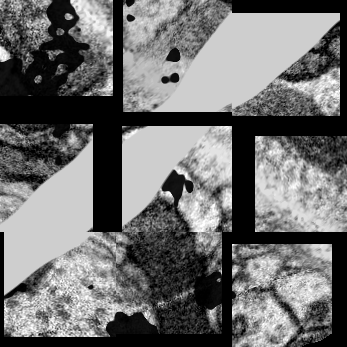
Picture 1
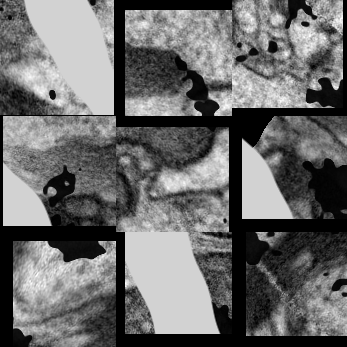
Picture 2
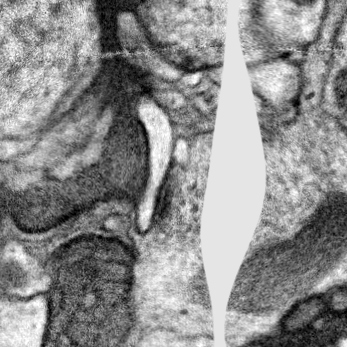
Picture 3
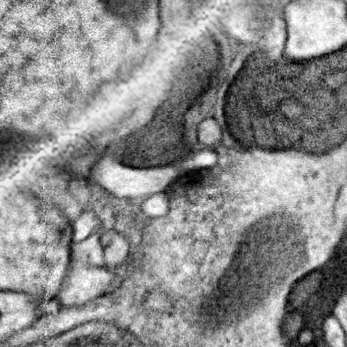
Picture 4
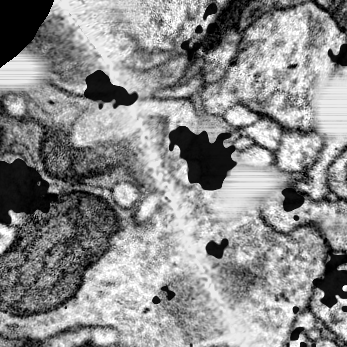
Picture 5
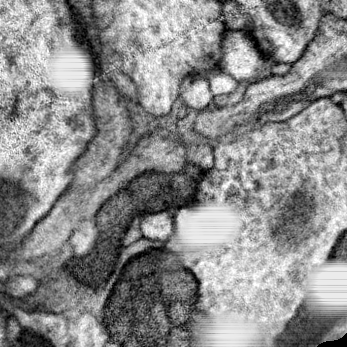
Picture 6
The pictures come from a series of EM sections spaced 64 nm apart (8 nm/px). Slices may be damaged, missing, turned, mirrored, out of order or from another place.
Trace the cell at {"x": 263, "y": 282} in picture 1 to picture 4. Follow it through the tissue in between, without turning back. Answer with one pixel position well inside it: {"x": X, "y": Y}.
{"x": 81, "y": 285}

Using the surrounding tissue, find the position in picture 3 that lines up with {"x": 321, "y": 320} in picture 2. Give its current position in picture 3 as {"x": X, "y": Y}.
{"x": 197, "y": 41}

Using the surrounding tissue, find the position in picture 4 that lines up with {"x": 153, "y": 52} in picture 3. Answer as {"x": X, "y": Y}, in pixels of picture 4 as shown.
{"x": 45, "y": 198}

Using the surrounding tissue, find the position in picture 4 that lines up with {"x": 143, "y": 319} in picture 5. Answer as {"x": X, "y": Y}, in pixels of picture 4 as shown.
{"x": 316, "y": 215}

